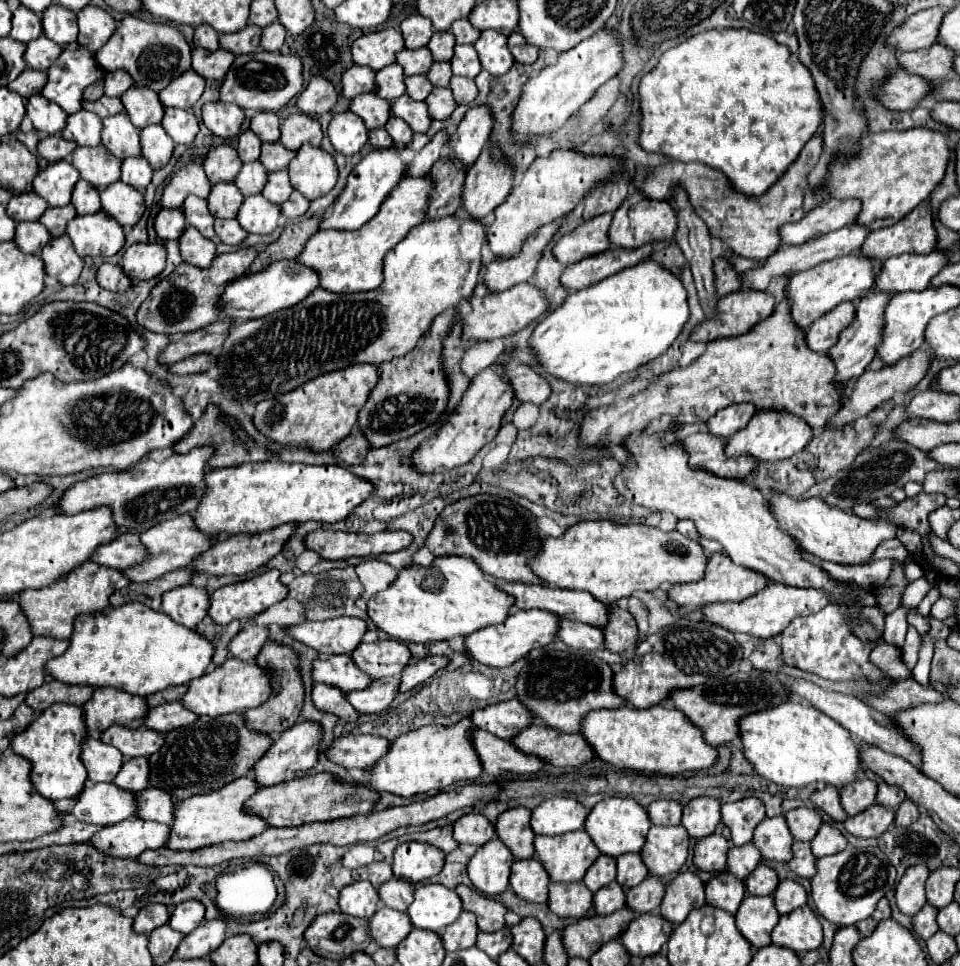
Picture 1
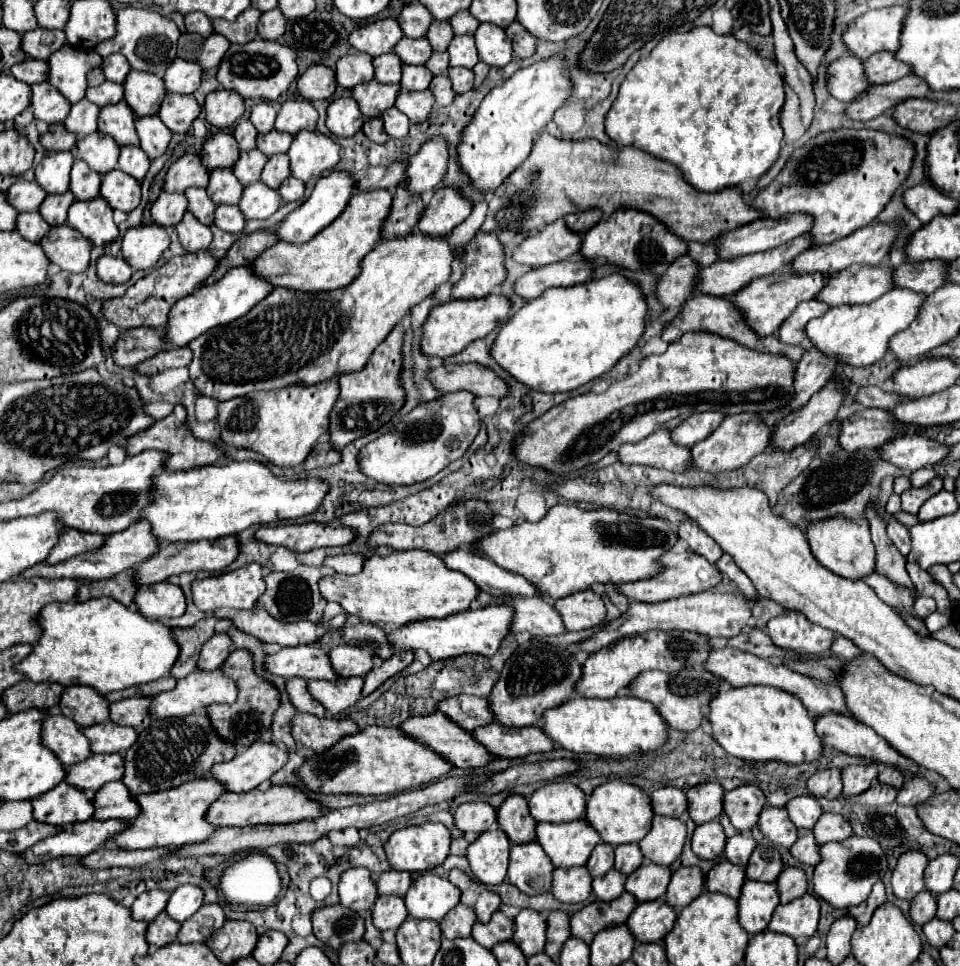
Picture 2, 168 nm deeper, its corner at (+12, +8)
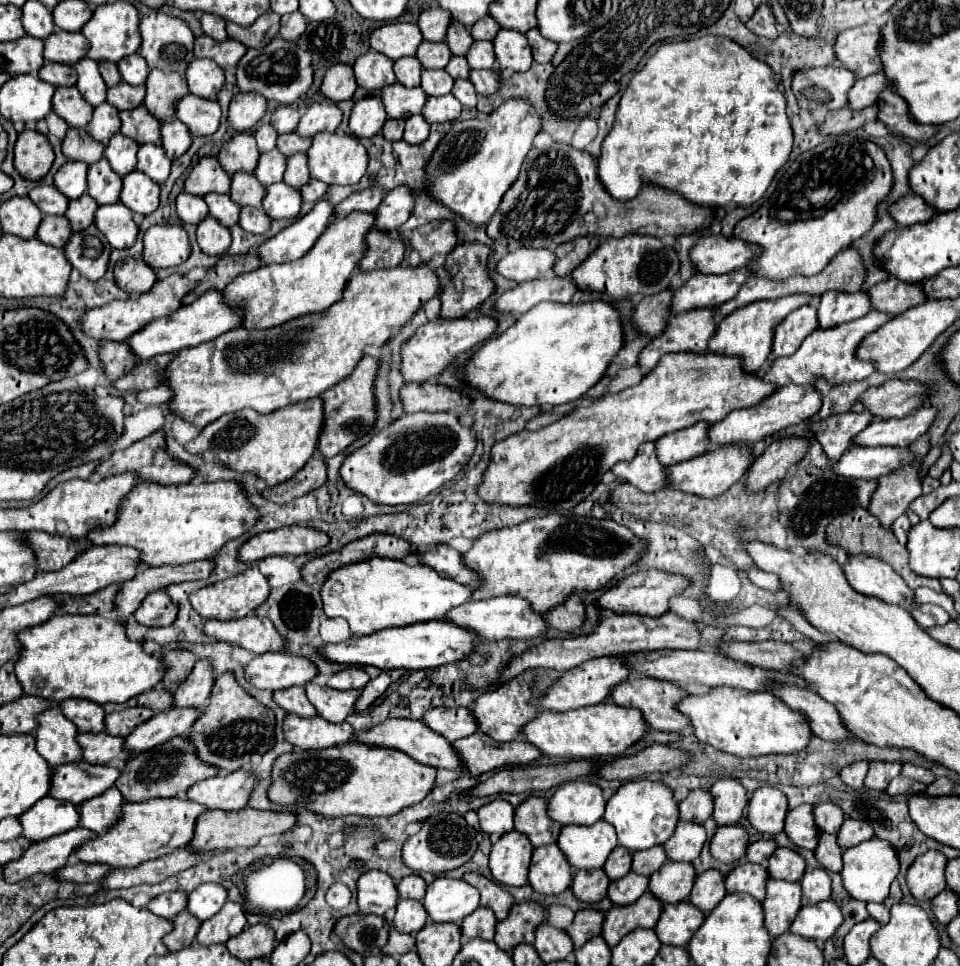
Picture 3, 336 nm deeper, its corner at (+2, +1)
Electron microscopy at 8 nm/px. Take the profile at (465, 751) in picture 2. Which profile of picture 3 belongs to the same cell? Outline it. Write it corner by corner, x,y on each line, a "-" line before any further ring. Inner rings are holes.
388,718
376,726
372,726
370,730
364,732
356,732
354,740
364,742
366,746
384,746
384,748
394,748
400,752
406,752
410,758
414,758
416,762
422,762
426,766
432,768
450,768
450,770
458,770
458,758
454,758
454,750
450,750
450,742
446,742
442,736
434,734
428,726
424,726
420,720
404,720
404,718

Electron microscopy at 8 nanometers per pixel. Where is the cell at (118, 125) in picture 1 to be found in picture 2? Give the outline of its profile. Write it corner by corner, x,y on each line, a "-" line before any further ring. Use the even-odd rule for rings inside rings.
120,101
116,105
104,105
98,115
98,131
114,137
120,147
138,145
138,135
134,129
132,109

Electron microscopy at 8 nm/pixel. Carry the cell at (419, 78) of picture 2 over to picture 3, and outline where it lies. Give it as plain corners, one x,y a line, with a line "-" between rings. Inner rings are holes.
424,70
420,86
428,96
444,96
452,92
454,78
446,70

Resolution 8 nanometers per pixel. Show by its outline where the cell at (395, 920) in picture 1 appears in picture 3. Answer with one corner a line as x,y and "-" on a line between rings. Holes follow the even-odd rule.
400,900
396,906
396,916
394,916
394,926
398,932
406,934
416,934
422,930
422,926
428,922
426,908
418,900

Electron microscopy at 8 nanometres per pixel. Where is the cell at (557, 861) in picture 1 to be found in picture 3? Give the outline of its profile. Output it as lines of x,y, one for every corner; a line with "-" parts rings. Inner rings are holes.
606,820
592,826
564,826
558,838
558,846
574,870
602,868
616,844
616,830

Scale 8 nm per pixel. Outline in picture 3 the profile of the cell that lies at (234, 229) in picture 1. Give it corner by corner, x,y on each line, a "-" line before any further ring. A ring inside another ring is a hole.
246,206
246,208
242,208
238,224
250,234
264,234
270,230
272,220
264,208
248,208

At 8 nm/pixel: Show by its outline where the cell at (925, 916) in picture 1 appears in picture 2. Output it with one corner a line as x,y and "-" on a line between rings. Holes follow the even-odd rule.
920,891
912,901
910,901
910,919
916,925
928,923
936,913
936,897
932,897
930,891

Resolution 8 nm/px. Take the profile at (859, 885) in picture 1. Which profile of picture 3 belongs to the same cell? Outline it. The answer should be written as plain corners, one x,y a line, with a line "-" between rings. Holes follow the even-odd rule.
872,838
866,842
860,842
854,848
844,850
844,870
842,884
850,892
852,898
864,900
864,902
884,902
890,896
890,884
900,872
900,862
896,850
890,846
890,842

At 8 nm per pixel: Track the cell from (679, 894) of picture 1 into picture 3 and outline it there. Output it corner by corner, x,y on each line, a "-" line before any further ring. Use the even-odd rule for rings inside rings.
710,868
710,870
698,874
698,878
696,878
696,882
694,882
694,888
692,888
688,900
690,900
694,906
698,906
702,912
708,914
708,912
712,912
712,910
718,906
718,902
720,902
724,896
726,896
724,876
722,876
718,870

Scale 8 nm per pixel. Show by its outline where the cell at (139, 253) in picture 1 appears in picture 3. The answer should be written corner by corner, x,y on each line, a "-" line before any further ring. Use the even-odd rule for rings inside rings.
156,224
144,234
144,262
154,268
172,268
190,256
188,232
180,224

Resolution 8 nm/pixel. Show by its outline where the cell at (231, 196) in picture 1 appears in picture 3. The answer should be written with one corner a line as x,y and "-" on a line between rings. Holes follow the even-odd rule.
238,172
232,176
230,196
240,206
262,206
262,200
266,196
266,188
262,188
262,184
258,182
258,178
254,174

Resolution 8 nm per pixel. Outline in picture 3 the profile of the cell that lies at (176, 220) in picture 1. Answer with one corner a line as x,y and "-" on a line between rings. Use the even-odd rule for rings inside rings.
180,192
180,196
176,198
176,208
184,224
198,224
202,218
208,216
208,206
204,198
190,192

